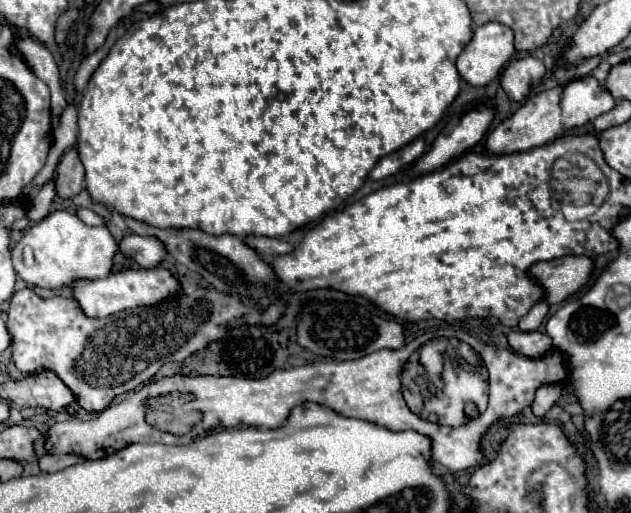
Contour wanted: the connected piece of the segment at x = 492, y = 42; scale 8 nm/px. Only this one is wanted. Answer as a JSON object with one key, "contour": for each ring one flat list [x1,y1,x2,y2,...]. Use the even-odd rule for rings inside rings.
{"contour":[[485,23,475,27,471,41,457,57,457,71,467,85,487,85,513,53,513,31,501,23]]}

